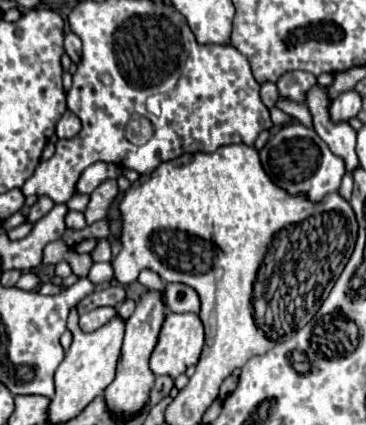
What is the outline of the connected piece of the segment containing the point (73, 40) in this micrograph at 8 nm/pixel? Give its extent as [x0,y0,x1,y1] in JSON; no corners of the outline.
[64,31,82,63]

